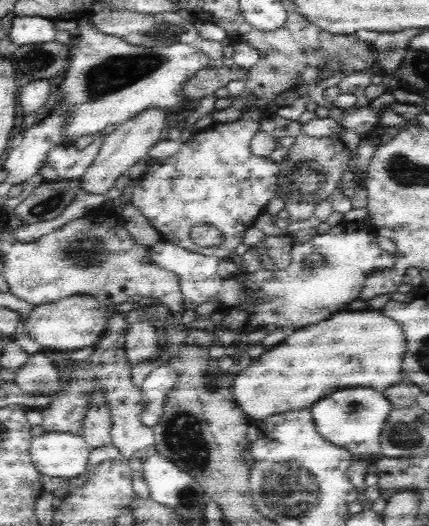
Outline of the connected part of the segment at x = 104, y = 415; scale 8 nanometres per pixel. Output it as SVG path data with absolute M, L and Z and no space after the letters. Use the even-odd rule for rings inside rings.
M94 391L89 398L91 407L83 420L81 434L90 450L112 444L110 436L110 411L102 391Z

